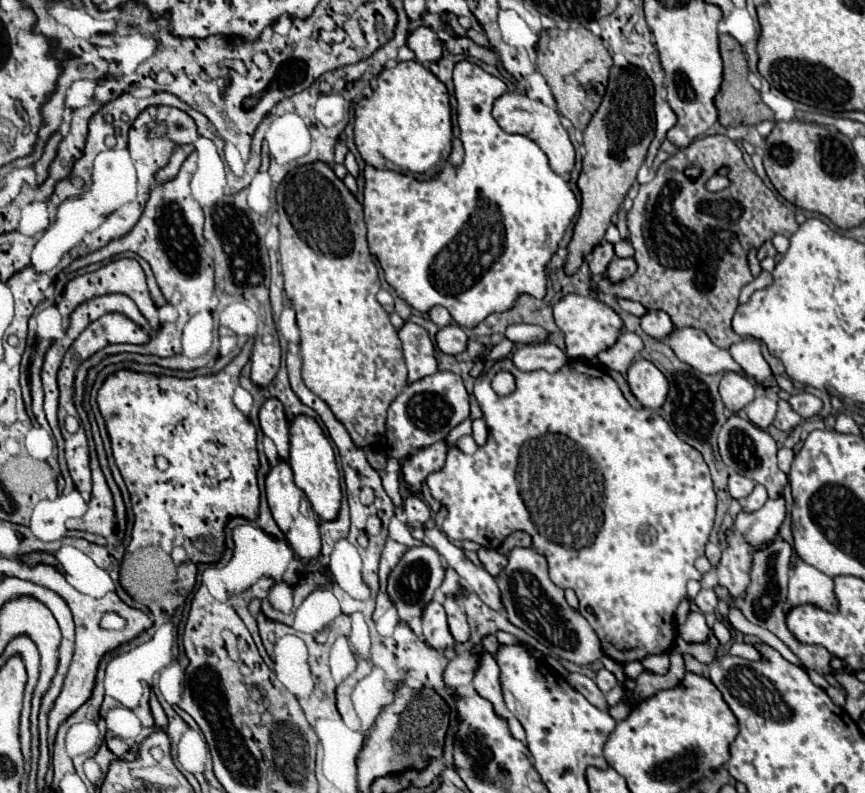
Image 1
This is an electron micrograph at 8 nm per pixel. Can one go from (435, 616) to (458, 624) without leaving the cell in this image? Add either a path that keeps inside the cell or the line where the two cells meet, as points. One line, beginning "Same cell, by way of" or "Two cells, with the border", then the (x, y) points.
Two cells, with the border (442, 600), (442, 603), (447, 614), (448, 626), (450, 632), (452, 633), (452, 638), (454, 638), (455, 640), (455, 643)

